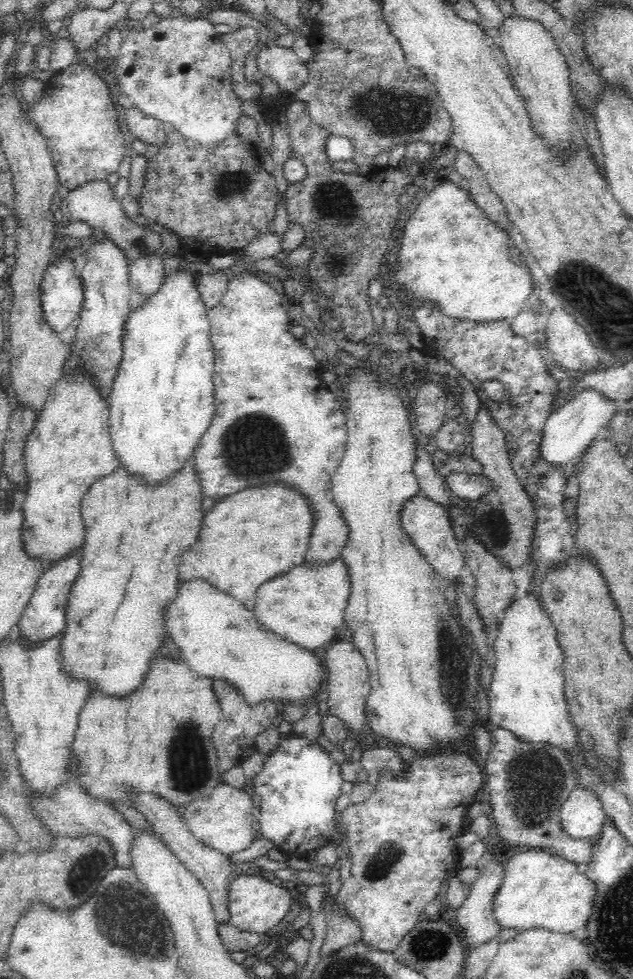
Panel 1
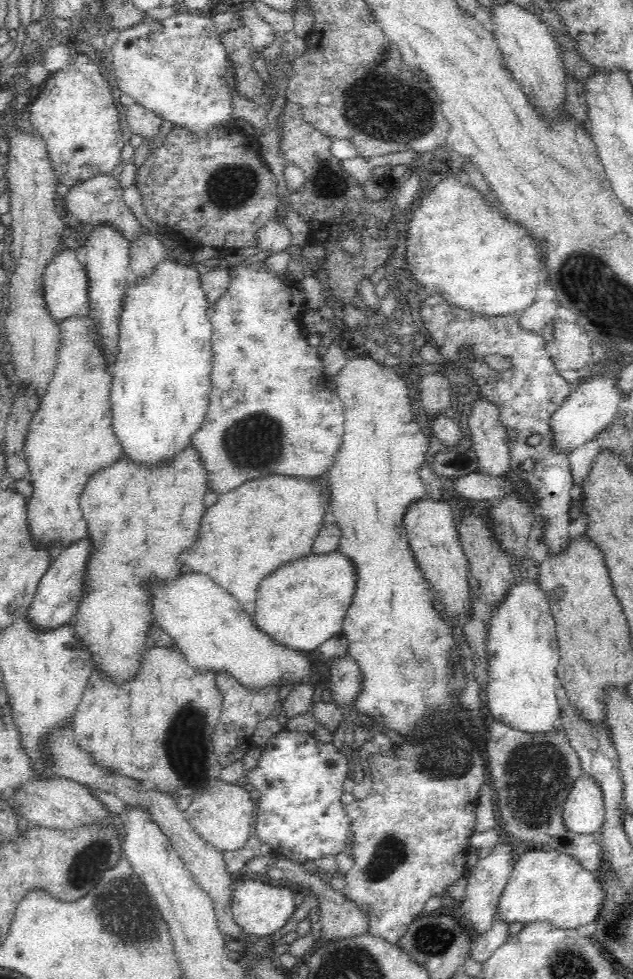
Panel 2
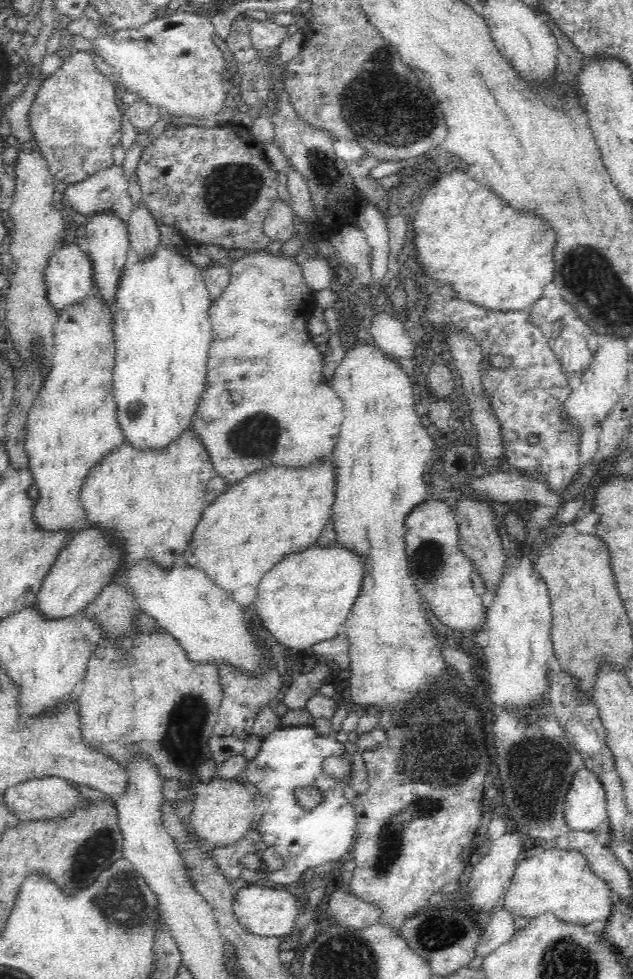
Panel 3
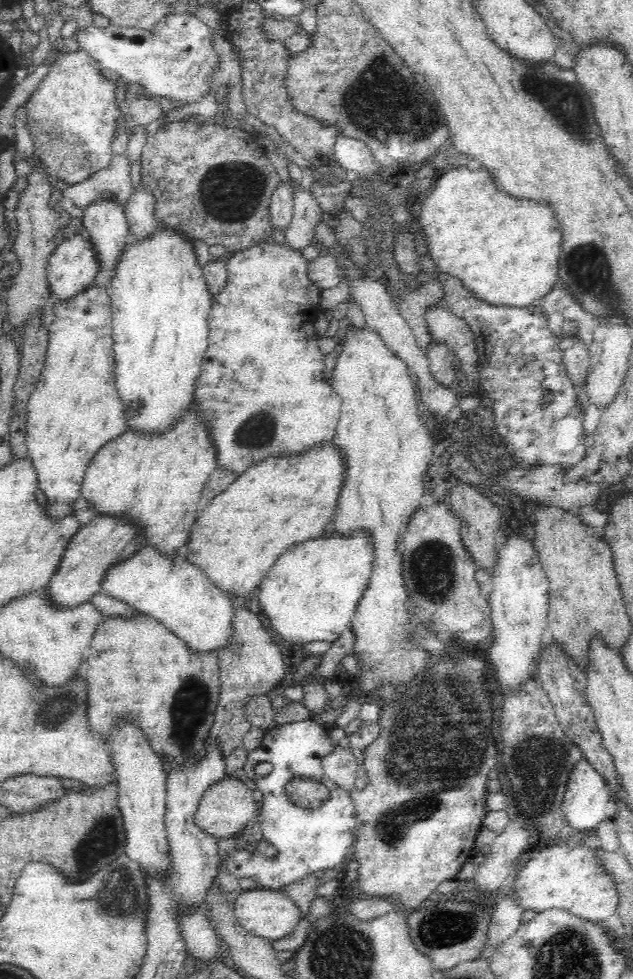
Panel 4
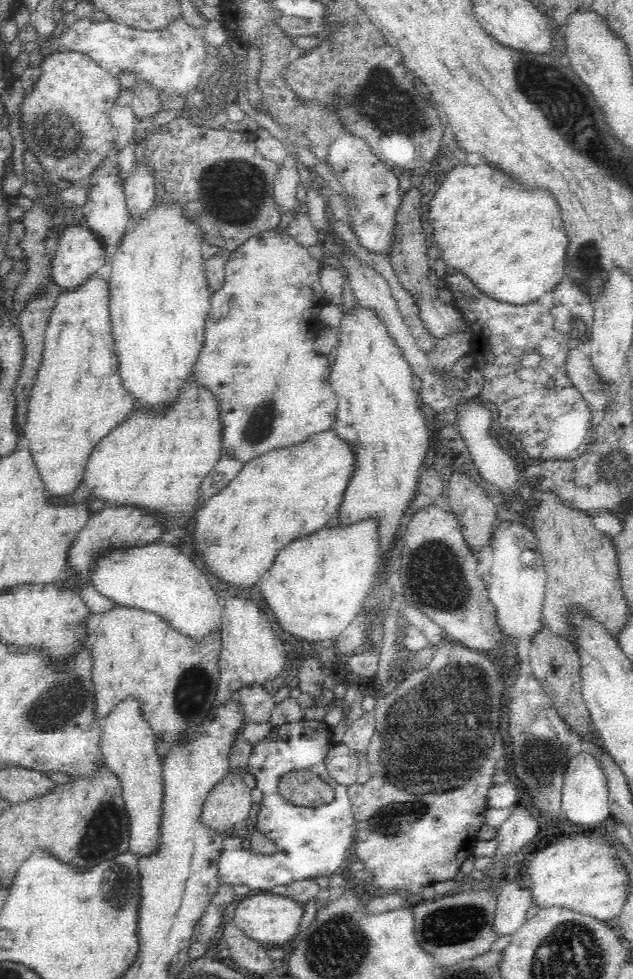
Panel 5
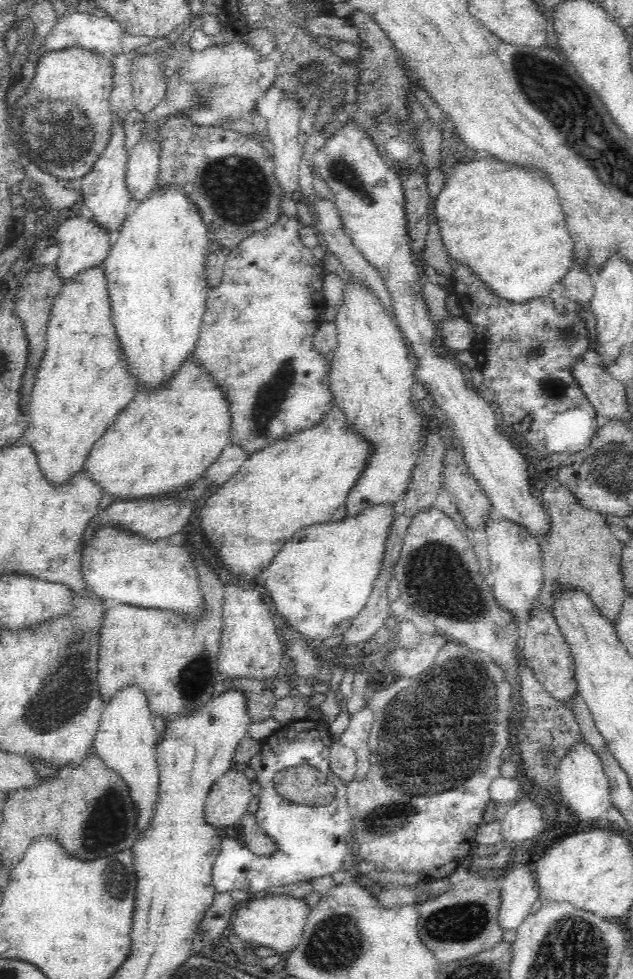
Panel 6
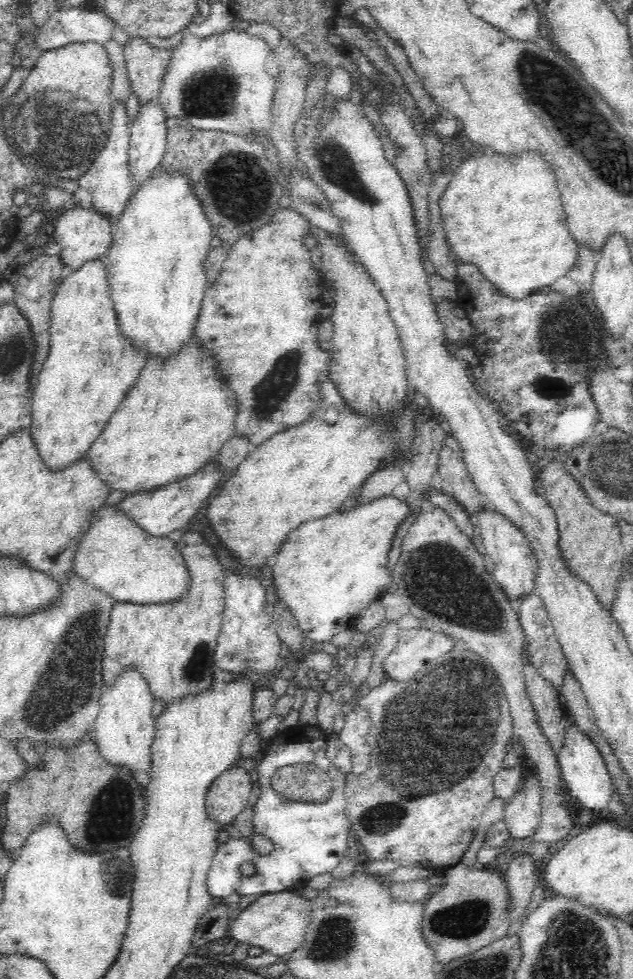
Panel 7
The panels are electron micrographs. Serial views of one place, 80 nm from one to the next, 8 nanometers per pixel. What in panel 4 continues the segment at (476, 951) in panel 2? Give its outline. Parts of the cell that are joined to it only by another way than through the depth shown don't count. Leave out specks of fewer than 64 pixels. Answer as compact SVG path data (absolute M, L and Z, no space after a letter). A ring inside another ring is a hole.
M514 894L498 896L493 901L493 905L487 947L501 945L512 937L523 924L522 914L525 912L524 907L518 901L518 897Z

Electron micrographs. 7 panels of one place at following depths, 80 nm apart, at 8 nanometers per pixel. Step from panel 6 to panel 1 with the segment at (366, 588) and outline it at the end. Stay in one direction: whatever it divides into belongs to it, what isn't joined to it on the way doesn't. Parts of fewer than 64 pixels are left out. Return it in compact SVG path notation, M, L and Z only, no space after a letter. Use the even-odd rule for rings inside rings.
M341 557L325 563L302 563L258 587L253 613L259 625L276 636L303 648L320 648L345 626L344 613L350 598L351 579Z

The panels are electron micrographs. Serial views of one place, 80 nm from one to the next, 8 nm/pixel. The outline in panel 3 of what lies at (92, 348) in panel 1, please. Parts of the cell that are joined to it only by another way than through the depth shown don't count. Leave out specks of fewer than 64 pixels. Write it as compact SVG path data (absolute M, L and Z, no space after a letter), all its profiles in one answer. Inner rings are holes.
M110 209L90 213L87 217L86 241L88 242L90 261L92 261L94 269L94 282L96 283L94 291L104 297L111 308L122 267L131 255L127 224L116 215L116 212Z

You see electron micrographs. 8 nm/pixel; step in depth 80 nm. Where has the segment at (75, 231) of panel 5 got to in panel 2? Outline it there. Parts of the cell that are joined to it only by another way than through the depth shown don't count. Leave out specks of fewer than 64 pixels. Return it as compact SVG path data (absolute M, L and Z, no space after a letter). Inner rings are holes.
M57 249L55 255L50 259L43 274L43 289L46 308L50 315L60 324L66 317L76 315L83 311L89 300L88 276L86 265L78 261L75 249Z

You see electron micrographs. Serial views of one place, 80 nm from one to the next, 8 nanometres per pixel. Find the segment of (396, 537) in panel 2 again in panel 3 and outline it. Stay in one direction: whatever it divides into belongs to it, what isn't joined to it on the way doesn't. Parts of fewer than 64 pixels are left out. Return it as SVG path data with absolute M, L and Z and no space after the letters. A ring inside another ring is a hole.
M358 339L358 344L344 354L329 384L343 404L343 421L333 452L338 472L331 515L335 540L342 547L364 553L367 569L362 590L345 624L349 638L350 702L366 706L378 715L381 710L394 713L401 711L401 707L414 695L425 691L424 686L428 682L434 683L434 676L438 676L439 680L448 668L440 644L436 643L432 623L426 618L425 606L421 604L410 579L403 539L406 518L414 508L427 501L426 481L436 445L414 410L414 388L409 376L374 341L360 342Z

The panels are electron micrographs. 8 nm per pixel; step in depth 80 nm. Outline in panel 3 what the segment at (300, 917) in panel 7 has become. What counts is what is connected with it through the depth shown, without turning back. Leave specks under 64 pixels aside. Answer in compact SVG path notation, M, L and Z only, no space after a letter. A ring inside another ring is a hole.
M240 884L235 888L233 898L233 912L236 921L248 932L256 936L274 936L282 938L291 934L298 918L299 905L293 891L288 888L260 887L252 884Z

